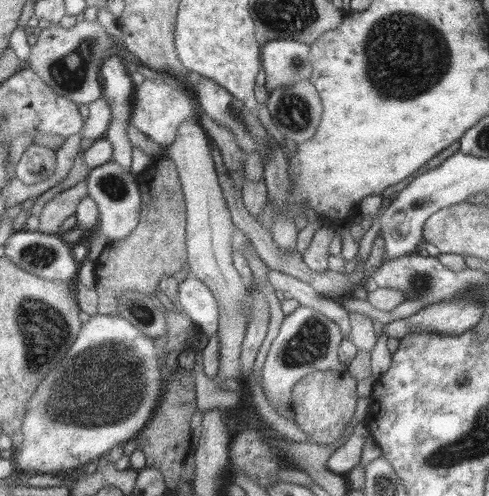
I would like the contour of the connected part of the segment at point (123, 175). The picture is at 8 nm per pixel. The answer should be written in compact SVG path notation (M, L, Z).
M114 159L93 168L86 177L88 183L87 196L95 200L99 210L98 228L109 238L110 242L122 240L131 233L140 220L142 193L137 177L124 170Z

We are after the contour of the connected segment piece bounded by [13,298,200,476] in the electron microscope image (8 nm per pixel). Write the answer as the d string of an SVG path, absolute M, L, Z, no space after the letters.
M178 298L173 304L174 310L164 311L168 334L165 347L161 349L155 345L153 338L118 315L96 313L82 325L80 336L68 350L68 356L60 360L58 366L46 376L46 380L40 383L28 403L23 420L23 441L13 458L15 466L26 474L66 476L84 469L110 450L137 438L149 423L165 392L165 381L160 373L161 362L166 360L167 354L180 346L184 350L192 348L200 333L197 325L195 327L193 320L184 312Z

